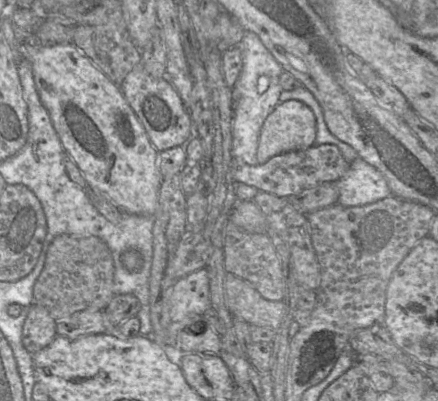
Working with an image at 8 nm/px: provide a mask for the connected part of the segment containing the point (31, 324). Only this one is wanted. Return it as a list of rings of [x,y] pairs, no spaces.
[[[31,305],[22,330],[22,343],[30,354],[35,355],[55,339],[56,322],[46,308]]]

